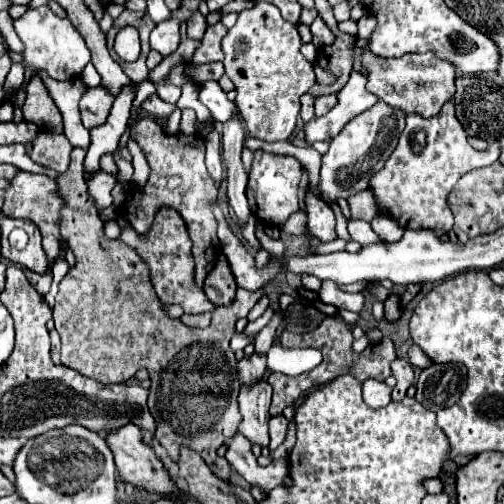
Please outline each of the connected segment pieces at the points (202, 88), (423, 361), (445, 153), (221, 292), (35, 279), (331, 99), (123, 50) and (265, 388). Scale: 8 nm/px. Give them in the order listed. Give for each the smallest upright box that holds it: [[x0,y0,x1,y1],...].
[[199,80,237,122],[409,346,431,368],[367,100,499,232],[203,256,237,306],[23,268,53,296],[315,94,337,116],[113,26,139,62],[239,382,271,448]]

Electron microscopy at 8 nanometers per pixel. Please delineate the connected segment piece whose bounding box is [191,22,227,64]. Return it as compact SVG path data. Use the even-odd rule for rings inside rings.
M217 22L213 26L207 28L203 40L201 40L201 46L195 50L193 54L193 64L203 64L203 62L217 62L217 60L223 60L223 50L221 50L221 40L223 36L227 34L227 28Z

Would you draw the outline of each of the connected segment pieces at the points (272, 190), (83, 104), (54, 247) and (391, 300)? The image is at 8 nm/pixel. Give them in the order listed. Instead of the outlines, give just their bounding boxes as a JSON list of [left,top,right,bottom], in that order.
[[247,150,303,226],[79,86,115,128],[3,172,61,260],[384,294,402,321]]

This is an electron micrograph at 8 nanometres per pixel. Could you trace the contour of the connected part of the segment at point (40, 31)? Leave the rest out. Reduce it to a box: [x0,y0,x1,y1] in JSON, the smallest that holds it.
[15,6,91,80]

